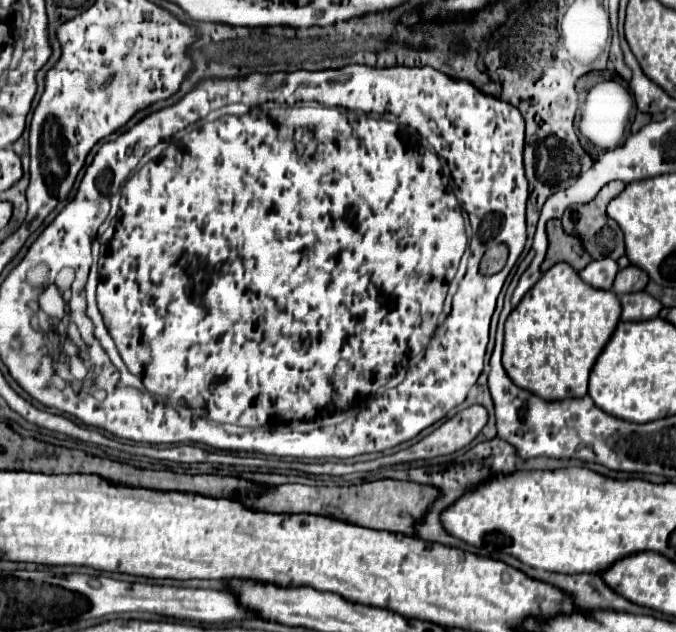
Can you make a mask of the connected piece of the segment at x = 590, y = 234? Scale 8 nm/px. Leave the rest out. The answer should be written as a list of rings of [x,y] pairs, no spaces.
[[[620,180],[608,182],[608,184],[596,194],[596,198],[594,198],[592,202],[570,206],[570,208],[564,212],[564,216],[562,216],[564,232],[566,232],[566,234],[576,234],[576,236],[582,240],[586,252],[588,252],[594,260],[598,260],[598,258],[614,258],[614,260],[618,260],[620,256],[624,256],[622,230],[620,230],[620,226],[606,214],[608,202],[610,202],[614,196],[618,196],[618,194],[624,190],[624,186],[626,186],[626,184],[620,182]]]

